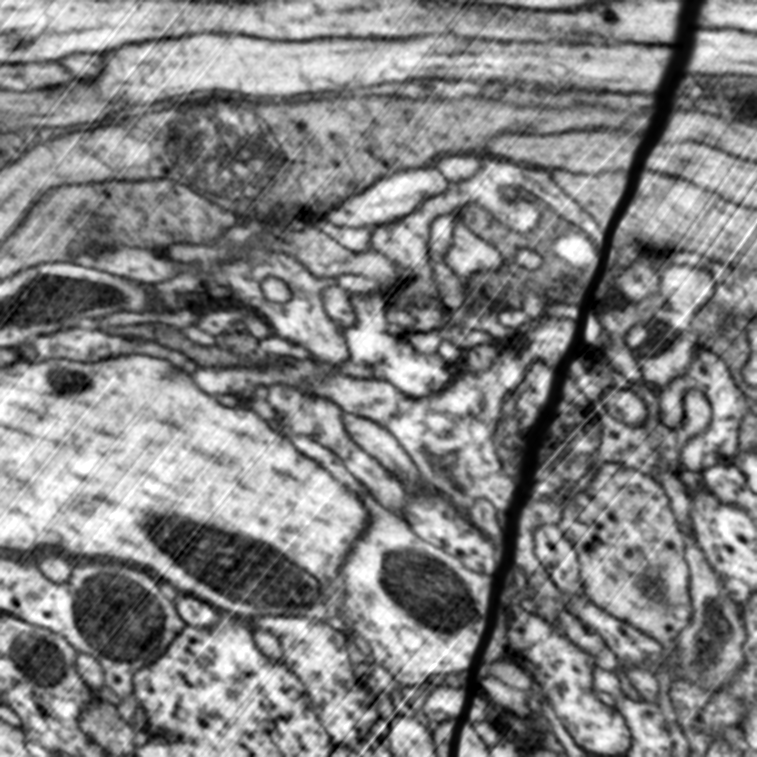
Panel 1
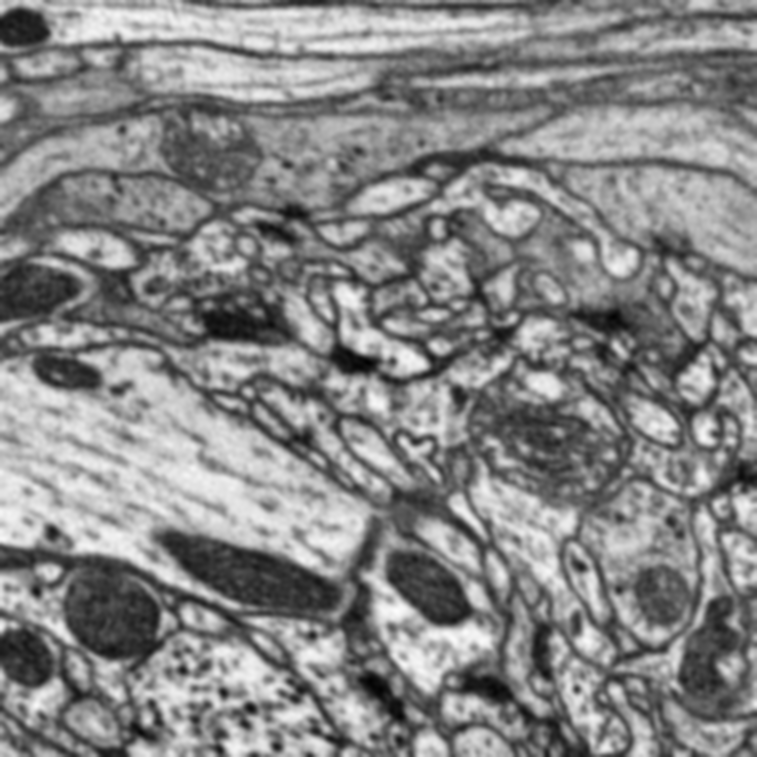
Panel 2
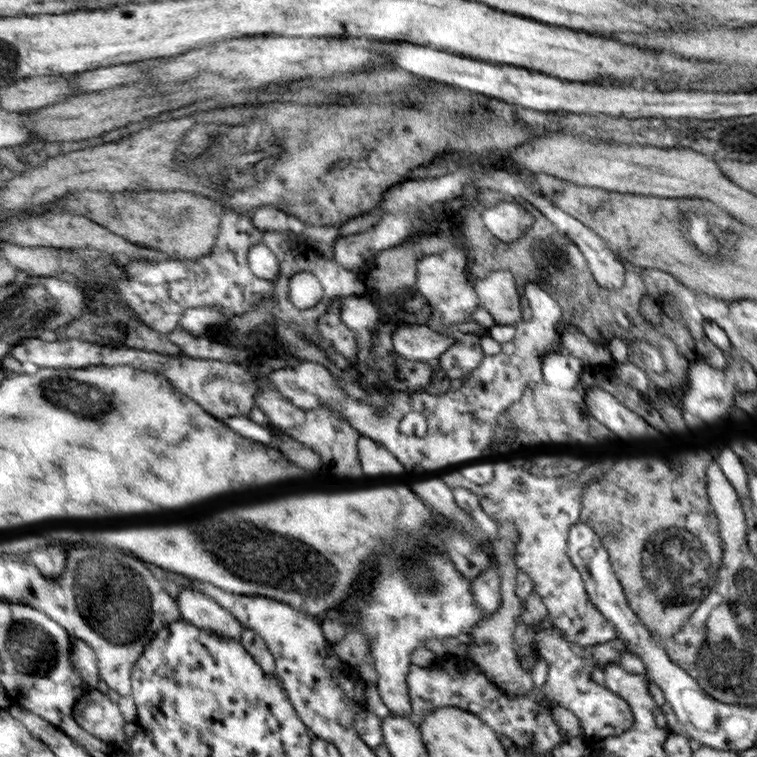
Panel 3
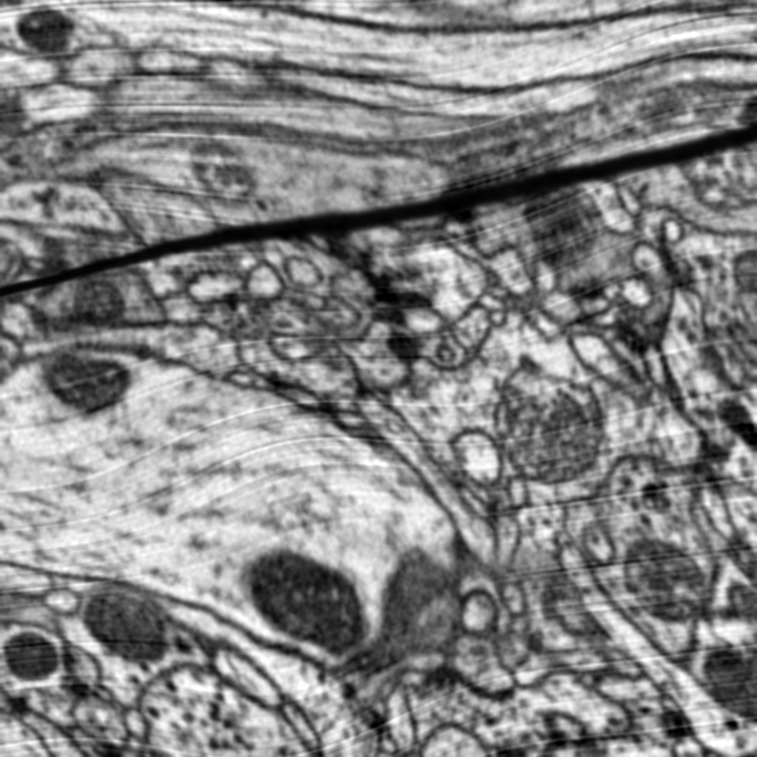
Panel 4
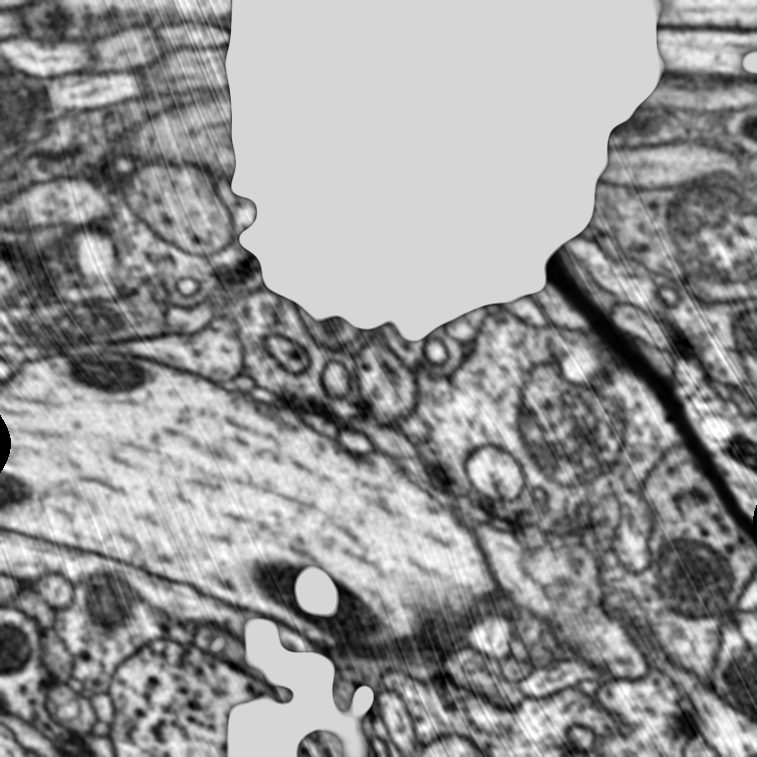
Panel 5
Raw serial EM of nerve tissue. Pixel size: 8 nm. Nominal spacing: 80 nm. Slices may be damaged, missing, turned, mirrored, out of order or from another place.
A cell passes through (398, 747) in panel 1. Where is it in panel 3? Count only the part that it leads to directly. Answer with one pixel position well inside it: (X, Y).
(401, 738)

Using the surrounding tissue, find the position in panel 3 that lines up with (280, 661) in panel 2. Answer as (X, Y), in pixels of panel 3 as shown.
(262, 652)

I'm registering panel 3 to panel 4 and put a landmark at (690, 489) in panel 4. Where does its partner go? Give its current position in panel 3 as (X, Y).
(717, 463)

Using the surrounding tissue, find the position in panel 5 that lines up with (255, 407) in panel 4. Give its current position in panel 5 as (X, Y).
(259, 424)

